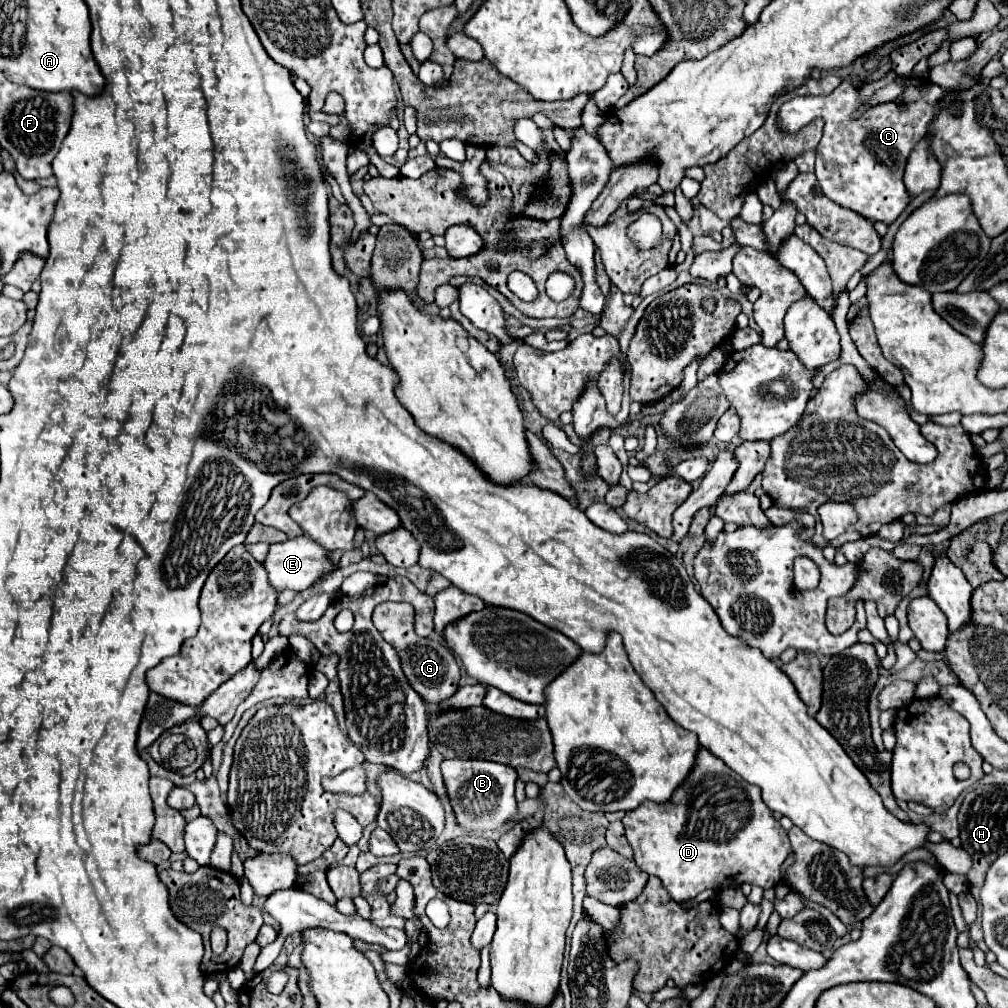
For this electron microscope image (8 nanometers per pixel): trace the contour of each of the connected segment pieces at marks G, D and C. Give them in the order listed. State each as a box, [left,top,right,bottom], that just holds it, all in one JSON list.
[[373,601,459,705],[623,747,791,903],[776,79,943,223]]

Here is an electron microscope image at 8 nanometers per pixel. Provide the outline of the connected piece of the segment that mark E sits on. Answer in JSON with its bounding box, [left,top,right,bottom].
[263,535,331,593]

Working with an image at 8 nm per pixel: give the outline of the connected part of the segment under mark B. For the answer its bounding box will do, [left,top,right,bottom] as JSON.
[441,759,517,831]

